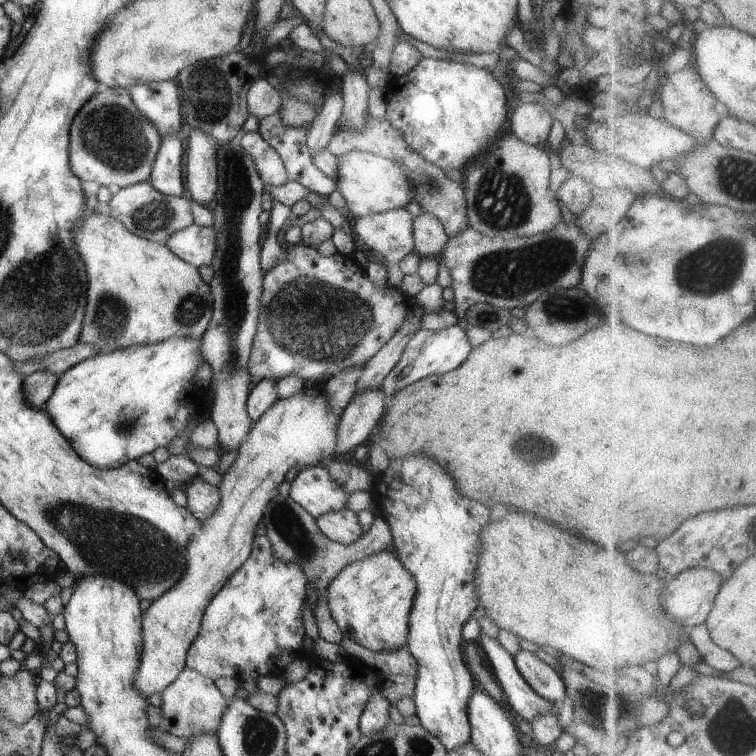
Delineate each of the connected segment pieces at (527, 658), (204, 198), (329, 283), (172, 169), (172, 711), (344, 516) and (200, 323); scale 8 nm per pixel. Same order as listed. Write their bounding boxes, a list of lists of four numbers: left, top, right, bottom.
[[514,649,567,705],[186,127,219,208],[247,243,411,380],[148,133,184,197],[158,666,229,739],[316,509,365,545],[74,208,213,353]]

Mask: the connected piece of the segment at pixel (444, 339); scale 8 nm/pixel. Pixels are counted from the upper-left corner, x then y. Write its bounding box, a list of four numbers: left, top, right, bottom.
[381,323,472,401]

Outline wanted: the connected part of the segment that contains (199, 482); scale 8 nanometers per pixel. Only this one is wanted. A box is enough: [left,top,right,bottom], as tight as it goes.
[183,476,221,521]

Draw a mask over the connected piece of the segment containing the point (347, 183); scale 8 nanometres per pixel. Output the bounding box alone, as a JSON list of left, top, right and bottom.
[336,151,413,220]

